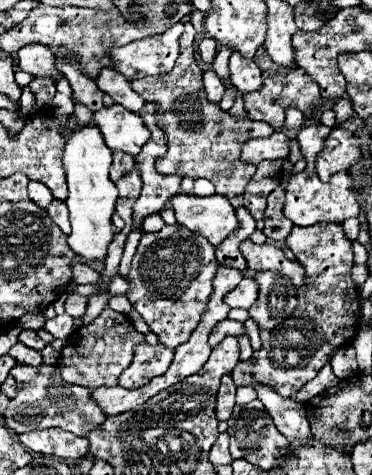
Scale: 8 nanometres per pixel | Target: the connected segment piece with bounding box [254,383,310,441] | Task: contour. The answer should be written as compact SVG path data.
M256 383L254 389L256 389L258 399L264 403L266 411L270 413L274 425L278 427L282 435L286 435L286 439L300 439L300 441L308 439L310 423L308 423L304 403L278 395L266 383Z

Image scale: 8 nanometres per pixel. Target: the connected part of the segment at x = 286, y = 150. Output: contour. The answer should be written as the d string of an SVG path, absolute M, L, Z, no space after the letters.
M276 131L270 137L264 139L250 139L242 147L242 161L258 165L264 159L276 161L276 159L286 159L290 155L290 139L286 133Z

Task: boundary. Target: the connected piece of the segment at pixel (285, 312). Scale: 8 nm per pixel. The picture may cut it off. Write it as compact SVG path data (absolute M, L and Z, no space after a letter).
M260 271L254 279L260 283L260 299L256 301L256 307L248 309L248 313L258 327L264 331L274 331L294 313L298 305L296 287L290 279L284 279L274 271Z

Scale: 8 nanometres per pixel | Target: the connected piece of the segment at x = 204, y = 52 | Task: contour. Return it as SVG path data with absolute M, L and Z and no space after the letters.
M210 37L202 39L202 43L198 45L198 51L200 51L200 57L202 57L206 63L212 63L212 61L214 61L214 57L216 57L216 51L218 51L216 41L214 41L214 39L210 39Z

